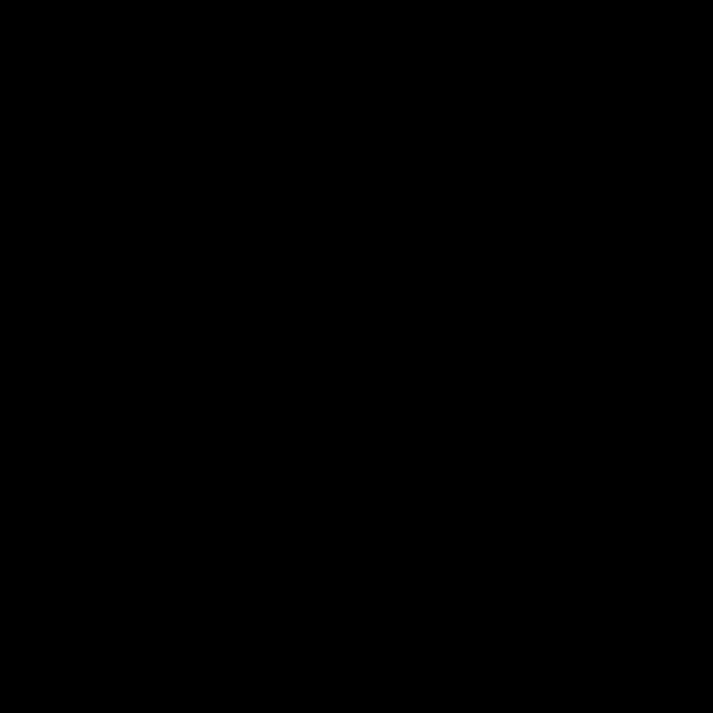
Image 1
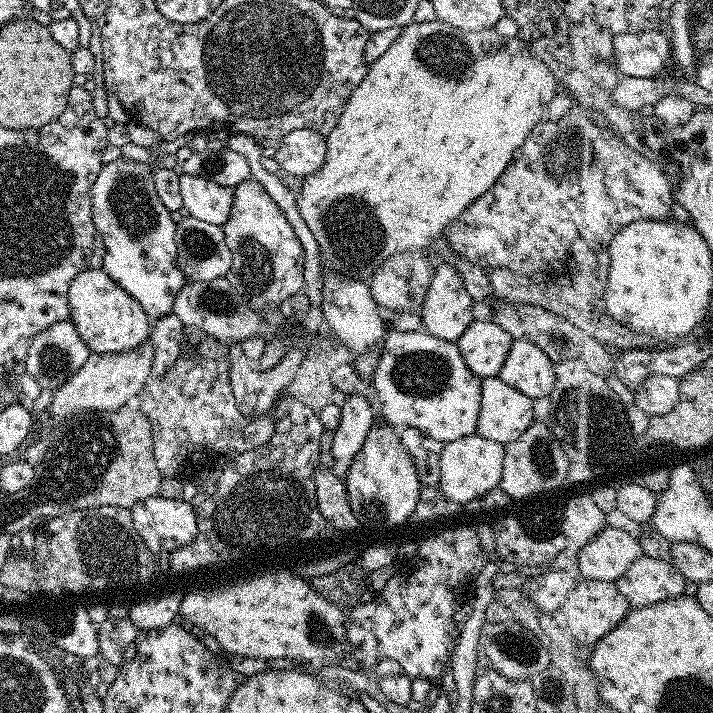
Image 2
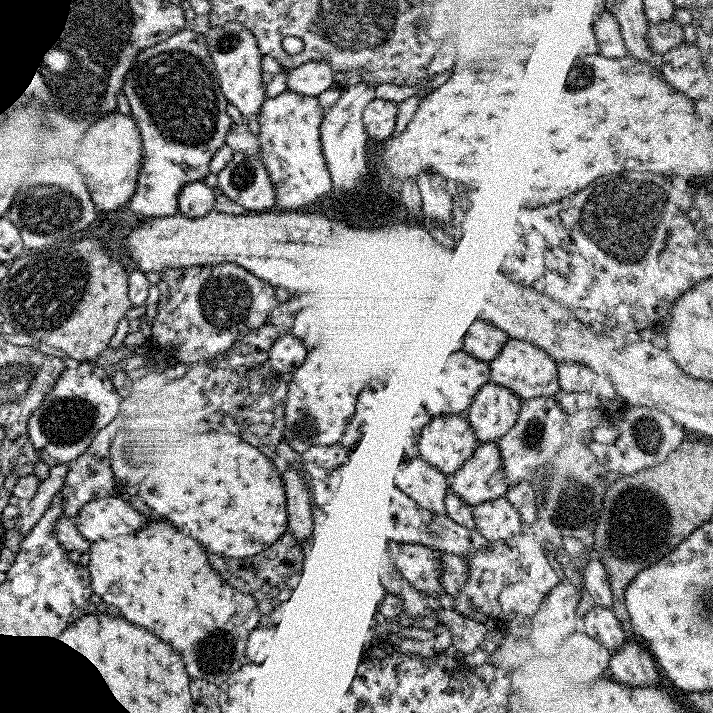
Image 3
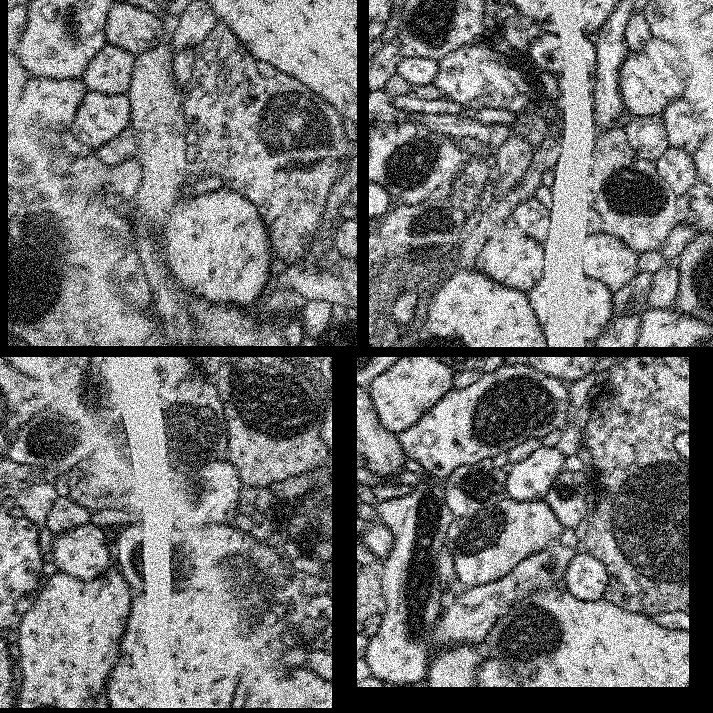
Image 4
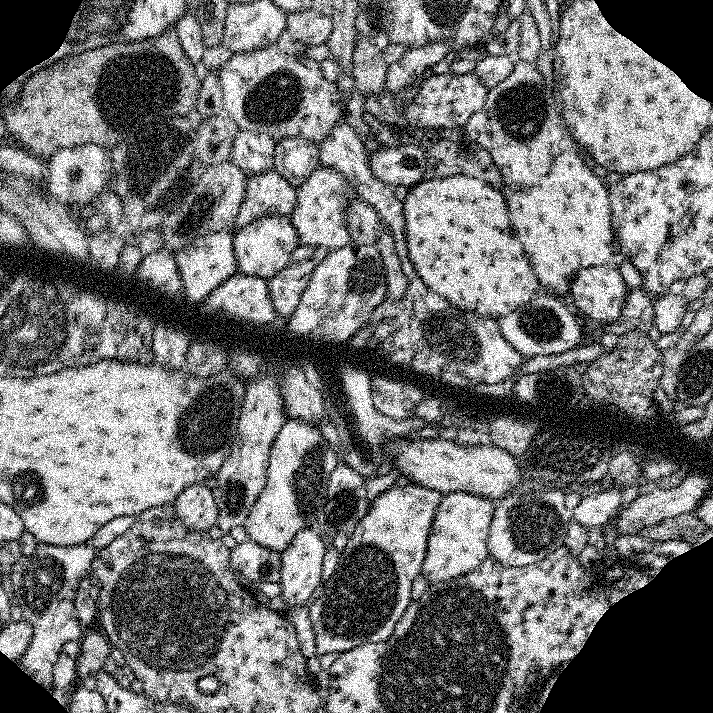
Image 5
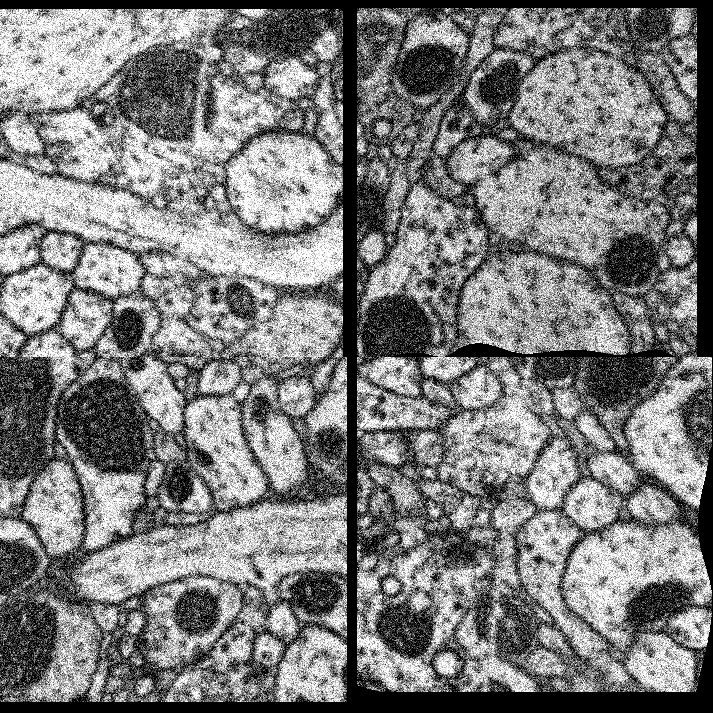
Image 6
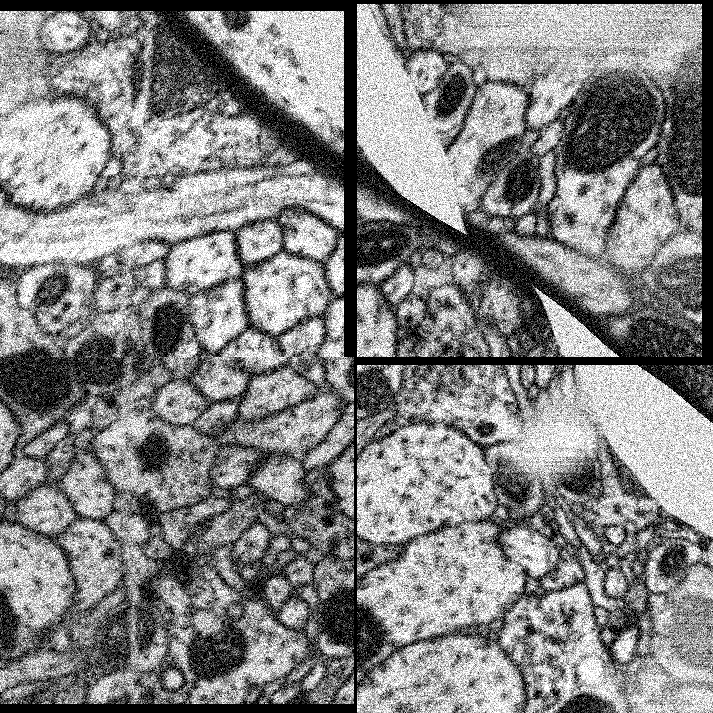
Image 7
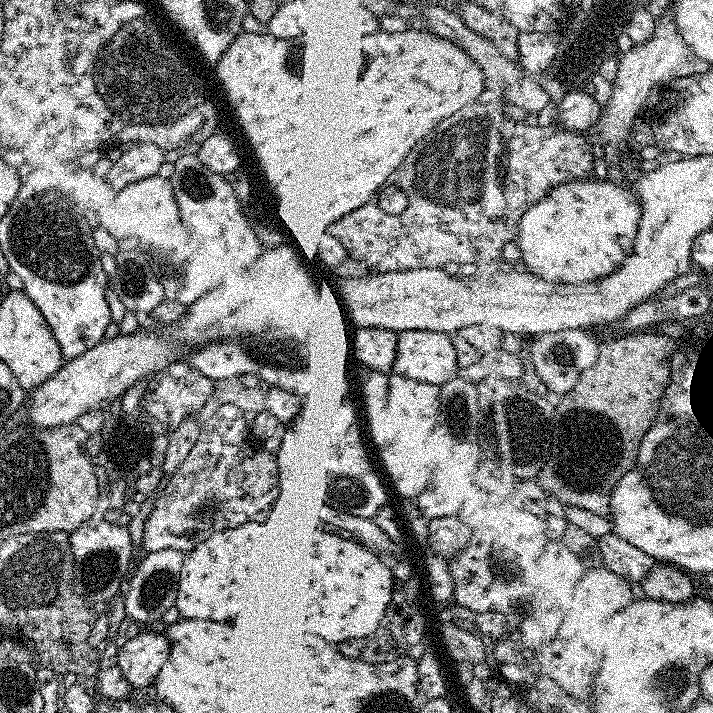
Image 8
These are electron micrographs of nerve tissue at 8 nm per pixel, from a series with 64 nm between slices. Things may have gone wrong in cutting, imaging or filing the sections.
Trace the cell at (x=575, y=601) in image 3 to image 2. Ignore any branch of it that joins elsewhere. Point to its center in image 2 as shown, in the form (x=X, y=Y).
(x=612, y=555)

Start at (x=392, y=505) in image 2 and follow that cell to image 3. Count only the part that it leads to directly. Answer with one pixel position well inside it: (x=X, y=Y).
(x=319, y=401)

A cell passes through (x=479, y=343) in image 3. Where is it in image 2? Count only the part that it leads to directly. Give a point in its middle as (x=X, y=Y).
(x=483, y=346)

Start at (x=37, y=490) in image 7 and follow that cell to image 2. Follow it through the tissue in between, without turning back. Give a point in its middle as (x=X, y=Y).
(x=650, y=580)

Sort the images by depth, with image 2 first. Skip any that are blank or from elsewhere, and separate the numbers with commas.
2, 4, 5, 8, 7, 6, 3

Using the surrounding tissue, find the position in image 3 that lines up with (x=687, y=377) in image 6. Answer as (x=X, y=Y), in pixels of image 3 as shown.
(x=696, y=557)

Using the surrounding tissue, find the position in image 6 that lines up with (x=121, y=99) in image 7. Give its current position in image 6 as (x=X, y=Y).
(x=221, y=130)

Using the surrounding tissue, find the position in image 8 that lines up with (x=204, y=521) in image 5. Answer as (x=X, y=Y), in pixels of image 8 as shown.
(x=203, y=151)

